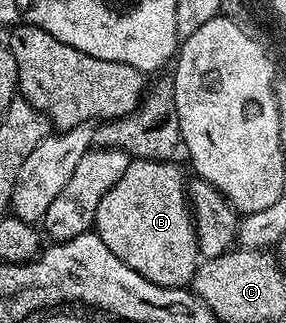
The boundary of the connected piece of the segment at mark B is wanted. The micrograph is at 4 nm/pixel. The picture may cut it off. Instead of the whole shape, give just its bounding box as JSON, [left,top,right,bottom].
[93,159,201,287]

